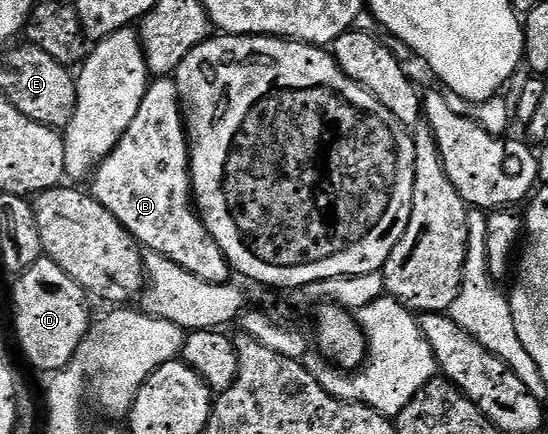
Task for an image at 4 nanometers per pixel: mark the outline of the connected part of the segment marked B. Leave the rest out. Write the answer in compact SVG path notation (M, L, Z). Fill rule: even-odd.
M155 79L148 84L145 99L141 99L141 107L137 107L137 115L111 153L100 162L89 184L91 196L135 236L140 246L169 258L205 283L226 285L232 280L233 270L230 263L225 259L221 247L217 247L213 235L209 235L203 225L202 216L195 207L185 113L179 104L179 86L174 80Z

